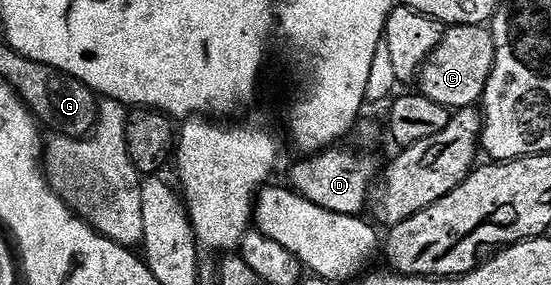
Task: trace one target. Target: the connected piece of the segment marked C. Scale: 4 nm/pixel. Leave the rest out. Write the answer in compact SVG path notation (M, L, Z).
M451 25L443 32L436 51L422 64L417 88L422 96L446 109L469 109L481 102L495 59L494 37L486 25Z

